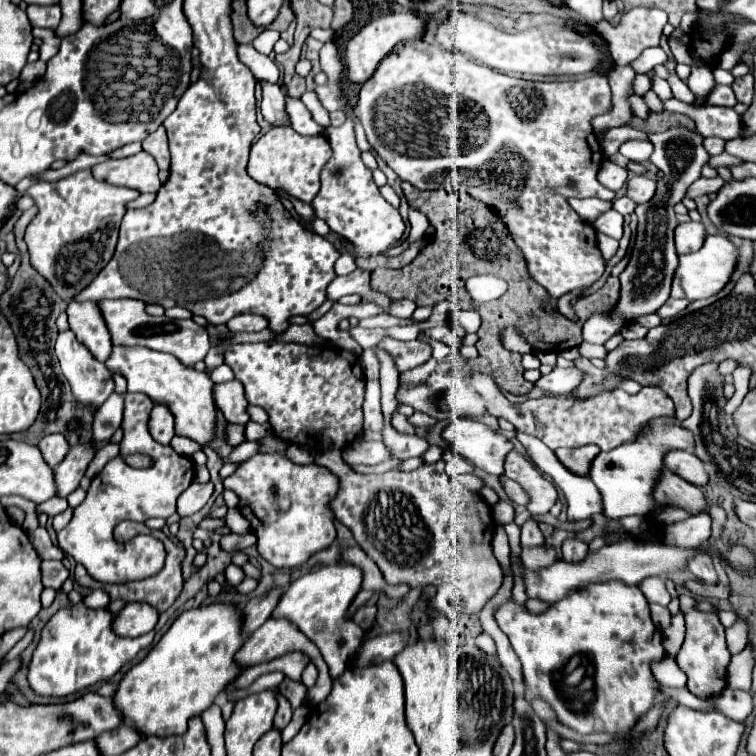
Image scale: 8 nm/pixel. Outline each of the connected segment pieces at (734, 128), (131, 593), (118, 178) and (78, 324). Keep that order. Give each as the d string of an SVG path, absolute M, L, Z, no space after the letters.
M676 98L662 102L667 111L681 113L691 118L697 131L704 138L713 136L724 140L732 140L740 134L740 128L742 128L740 116L730 108L716 108L716 106L693 107L676 100Z
M156 530L156 532L152 532L152 534L154 534L154 536L156 536L156 538L164 544L164 548L166 548L166 562L164 562L164 568L162 568L158 574L148 576L148 578L144 578L144 580L124 582L124 584L102 584L102 582L94 580L92 576L88 576L88 572L84 570L84 566L82 566L82 564L76 564L76 572L74 572L74 576L76 576L78 584L82 584L82 586L90 586L90 588L102 588L102 590L110 592L112 600L116 600L116 598L124 598L126 602L140 600L140 602L148 602L148 604L152 604L158 612L168 610L168 608L174 604L174 600L180 596L182 586L184 586L182 568L180 568L182 558L184 558L184 548L182 548L182 544L180 544L180 542L172 542L172 540L170 540L170 538L168 538L162 530Z
M144 150L130 158L102 162L94 166L92 172L98 180L104 180L114 186L128 186L128 188L138 190L140 194L158 192L158 188L162 186L158 178L156 160Z
M72 300L68 304L68 322L70 330L76 334L76 338L100 360L106 362L112 352L112 340L110 332L106 328L106 322L102 318L102 312L98 308L98 302L76 302Z

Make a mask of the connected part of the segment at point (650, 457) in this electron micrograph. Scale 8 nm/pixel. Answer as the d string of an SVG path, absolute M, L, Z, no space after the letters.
M656 418L640 430L636 440L626 442L610 452L600 452L592 462L590 478L600 490L602 514L608 520L618 520L630 514L646 516L648 512L652 512L652 508L656 508L656 502L652 500L652 488L656 488L656 476L660 476L660 472L664 470L666 452L692 448L692 432L682 428L676 418Z

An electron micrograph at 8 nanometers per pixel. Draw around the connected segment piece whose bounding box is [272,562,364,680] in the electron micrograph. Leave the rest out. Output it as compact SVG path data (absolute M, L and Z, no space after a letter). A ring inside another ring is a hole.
M336 562L322 566L318 570L312 570L304 576L300 576L296 582L288 586L284 596L280 598L274 618L288 618L292 620L322 652L326 658L326 664L330 664L330 678L336 680L354 660L356 650L360 648L364 640L364 630L360 638L360 626L346 620L346 612L356 598L356 594L362 588L362 568L348 564L348 562ZM358 636L358 642L356 642Z

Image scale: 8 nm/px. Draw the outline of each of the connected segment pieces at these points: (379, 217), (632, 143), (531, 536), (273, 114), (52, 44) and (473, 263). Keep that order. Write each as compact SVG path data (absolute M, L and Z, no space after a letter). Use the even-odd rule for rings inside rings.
M346 118L346 122L338 128L334 126L326 128L324 136L328 136L328 142L334 154L322 168L322 174L320 174L322 188L314 198L314 214L318 214L318 218L322 218L334 234L346 238L352 244L350 254L354 258L380 256L402 240L402 234L406 230L404 220L400 212L382 198L378 186L372 180L372 172L364 166L360 158L360 150L356 146L356 138L354 138L352 118ZM338 168L342 170L340 176L334 174L334 170Z
M635 139L624 142L624 144L620 146L619 152L624 158L642 164L642 162L648 162L648 158L650 158L650 154L653 153L653 150L653 144L649 139Z
M528 520L522 526L522 548L534 548L536 544L542 544L542 542L544 542L544 536L542 536L538 524L534 520Z
M256 80L262 86L260 112L272 126L288 126L288 114L284 110L284 94L278 84Z
M33 27L32 34L35 38L42 40L42 45L39 47L40 60L47 62L60 50L60 40L62 40L62 38L58 38L54 30Z
M470 196L462 198L458 212L460 212L460 216L458 216L458 232L460 232L462 244L460 244L460 258L456 260L456 268L450 272L450 276L452 276L450 290L456 294L456 298L470 300L470 296L468 296L468 292L464 288L464 282L470 276L478 276L478 274L500 276L510 286L508 292L500 300L486 302L486 304L482 304L478 308L478 314L482 316L482 326L476 332L480 336L480 340L476 342L478 358L470 360L470 366L476 372L490 374L496 380L496 384L500 386L500 390L504 390L504 392L528 394L532 390L532 384L528 384L522 374L512 374L512 370L514 372L522 370L522 364L520 364L522 356L520 354L512 354L512 352L508 352L502 346L500 332L506 326L516 326L516 328L520 328L524 338L528 338L528 342L536 350L542 350L542 352L564 352L564 350L570 350L570 348L578 348L582 344L582 324L594 312L608 312L618 302L620 282L618 282L616 276L610 276L606 280L606 284L598 292L586 294L586 296L581 296L575 301L573 307L576 310L576 315L578 319L584 320L578 320L578 322L556 320L552 312L542 312L542 302L548 300L548 292L540 284L536 284L532 280L532 276L528 274L526 260L524 260L520 248L514 244L504 220L500 218L500 214L494 208L474 200Z

